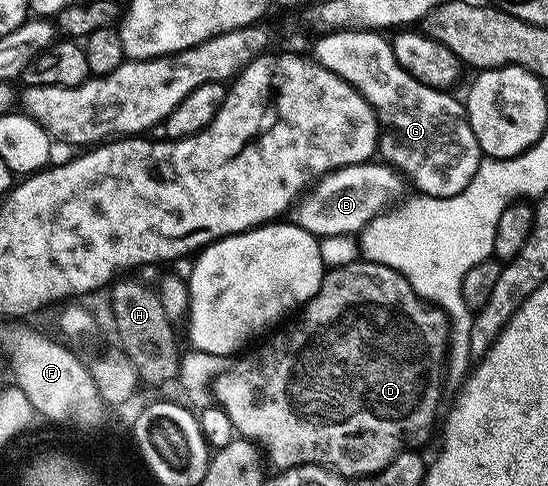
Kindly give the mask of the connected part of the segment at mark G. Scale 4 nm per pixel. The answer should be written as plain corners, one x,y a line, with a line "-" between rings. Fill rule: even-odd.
330,31
313,47
312,58
343,77
377,112
379,155
418,187
421,195
455,197
471,185
483,158
471,133
464,102
445,89
428,87
395,61
392,42
375,31

